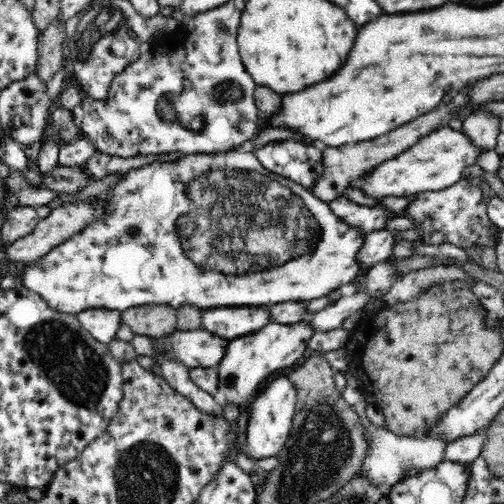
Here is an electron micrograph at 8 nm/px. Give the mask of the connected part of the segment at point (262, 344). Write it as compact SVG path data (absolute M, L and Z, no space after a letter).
M307 315L304 320L292 324L266 323L260 330L228 340L226 352L217 368L219 383L213 397L221 405L236 404L247 411L249 402L246 400L252 394L258 393L258 384L262 384L270 376L270 372L296 364L302 358L304 350L308 347L308 340L315 332L311 325L311 317Z

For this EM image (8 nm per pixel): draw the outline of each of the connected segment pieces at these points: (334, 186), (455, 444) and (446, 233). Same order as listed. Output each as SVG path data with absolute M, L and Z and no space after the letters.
M470 86L464 87L460 92L453 95L451 102L437 107L433 112L424 114L419 118L407 122L405 125L383 134L381 137L374 138L372 141L362 141L354 145L344 146L321 146L322 148L322 171L314 180L314 186L306 186L308 192L314 197L322 199L324 202L332 202L341 196L343 190L356 178L364 176L364 172L372 171L372 168L388 158L396 156L398 153L410 148L416 144L419 138L430 134L433 130L440 127L446 127L448 119L451 118L451 111L460 111L465 105L468 105L471 99L466 95Z
M486 424L484 428L476 430L474 434L468 434L468 436L460 436L460 438L453 440L450 443L450 446L446 448L446 451L444 451L444 459L470 466L474 461L476 461L476 458L481 456L482 450L484 450L484 443L487 441L486 431L488 427L489 424Z
M461 179L456 184L439 191L426 191L407 196L406 214L416 220L416 228L422 232L425 244L454 244L468 248L472 244L488 244L488 238L498 234L499 228L492 224L486 213L487 192L484 187L470 179Z

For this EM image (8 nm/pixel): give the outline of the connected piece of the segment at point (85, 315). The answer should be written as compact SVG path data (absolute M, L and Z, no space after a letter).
M91 308L76 316L82 328L85 328L94 339L108 345L115 339L123 323L121 311Z

